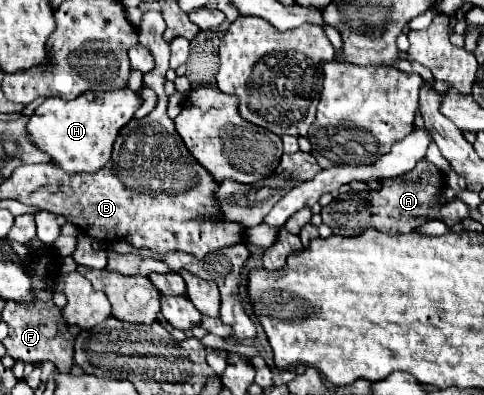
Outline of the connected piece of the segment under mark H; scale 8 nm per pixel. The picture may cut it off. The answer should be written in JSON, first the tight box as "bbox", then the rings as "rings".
{"bbox":[28,87,140,173],"rings":[[[128,87],[110,93],[84,93],[72,101],[58,97],[46,99],[28,121],[28,139],[34,147],[48,153],[52,163],[68,173],[94,173],[110,161],[112,145],[118,131],[132,119],[140,107],[140,99]]]}

